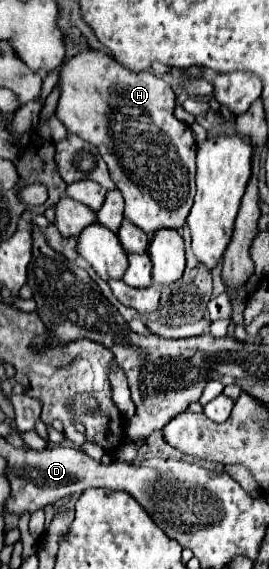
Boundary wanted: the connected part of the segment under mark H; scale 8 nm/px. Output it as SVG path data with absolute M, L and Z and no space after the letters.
M83 50L59 66L59 100L55 116L71 134L95 144L109 166L111 178L125 198L125 218L147 236L159 228L181 228L195 196L197 142L191 128L175 116L175 94L171 86L151 72L131 72L101 50Z

